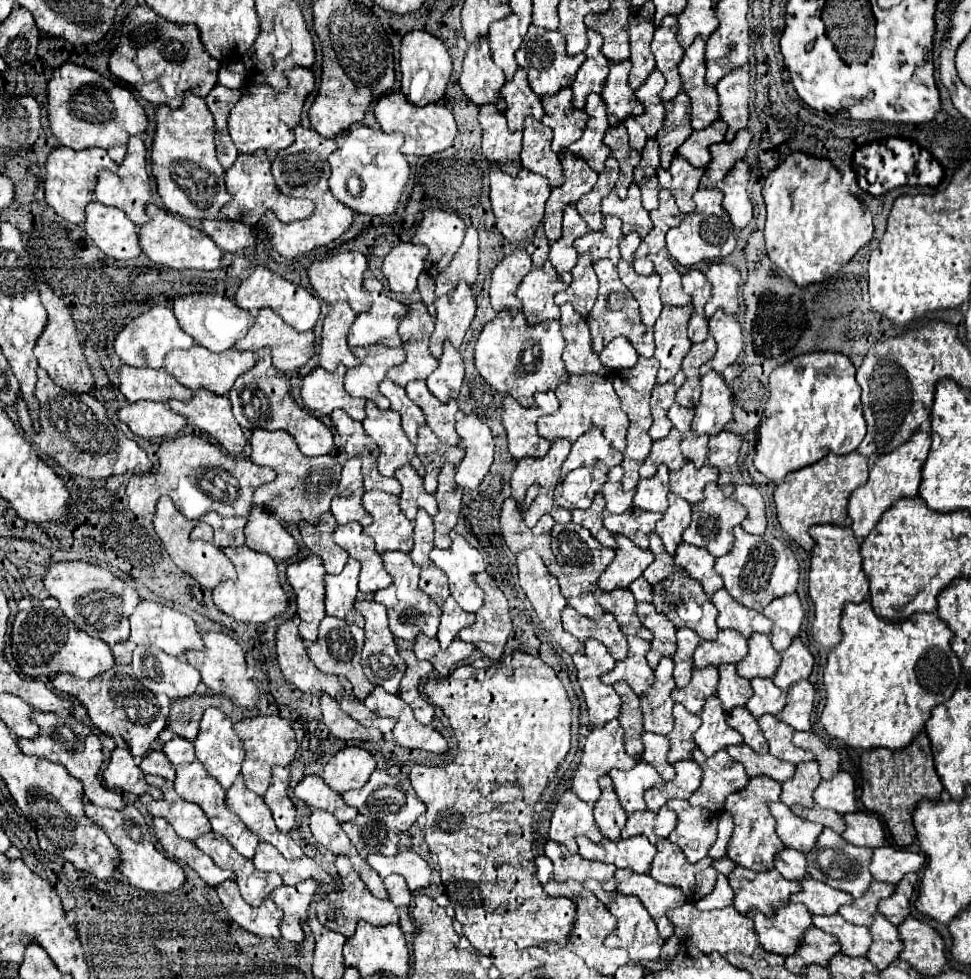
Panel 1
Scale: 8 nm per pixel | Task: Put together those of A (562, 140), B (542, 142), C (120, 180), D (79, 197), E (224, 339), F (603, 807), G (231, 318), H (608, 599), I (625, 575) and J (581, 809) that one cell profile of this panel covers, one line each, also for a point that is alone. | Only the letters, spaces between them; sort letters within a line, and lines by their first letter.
A
B
C
D
E G
F
H
I
J

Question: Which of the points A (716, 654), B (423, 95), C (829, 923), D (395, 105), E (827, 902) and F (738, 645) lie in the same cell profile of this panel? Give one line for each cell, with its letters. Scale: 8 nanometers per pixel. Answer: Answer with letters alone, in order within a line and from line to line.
A F
B
C
D
E

